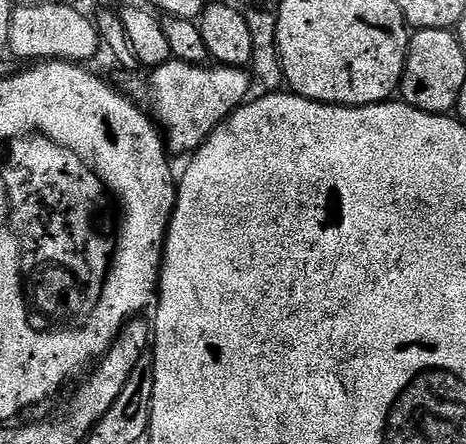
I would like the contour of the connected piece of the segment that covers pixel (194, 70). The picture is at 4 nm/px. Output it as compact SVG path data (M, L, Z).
M170 59L165 65L154 68L148 75L151 76L147 79L147 99L155 103L153 115L161 128L166 150L171 153L176 151L184 157L198 151L203 142L237 108L248 102L252 94L252 72L242 67L200 65Z

